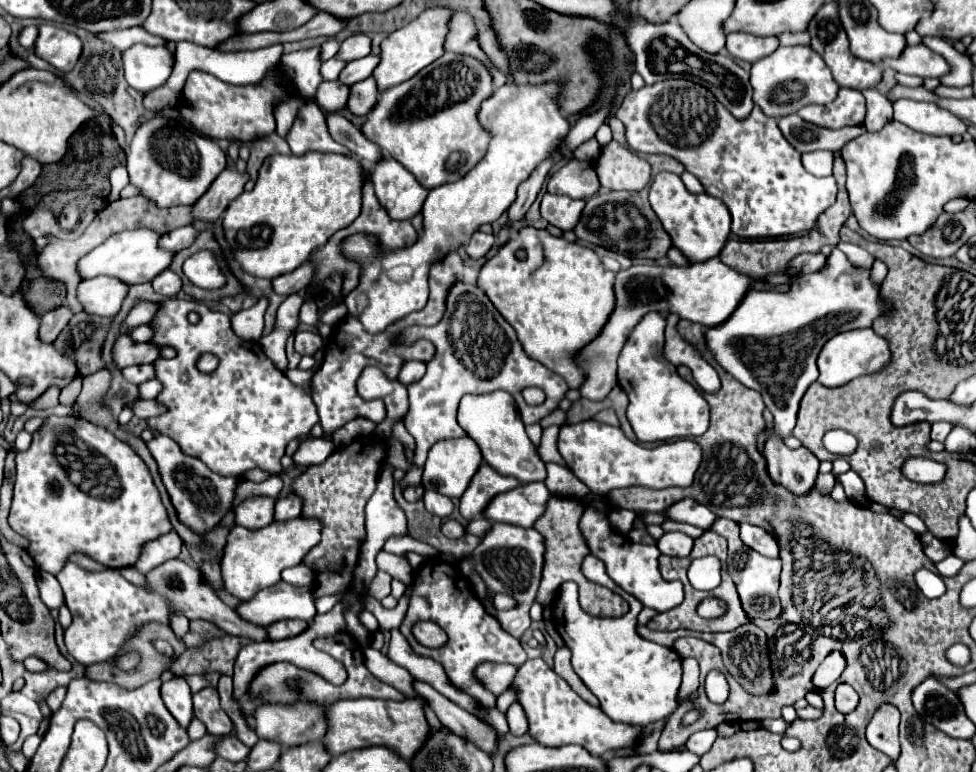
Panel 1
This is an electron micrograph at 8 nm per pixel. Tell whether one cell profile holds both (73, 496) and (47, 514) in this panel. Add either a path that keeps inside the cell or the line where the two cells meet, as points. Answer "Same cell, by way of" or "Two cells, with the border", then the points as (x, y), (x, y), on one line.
Same cell, by way of (58, 506)

